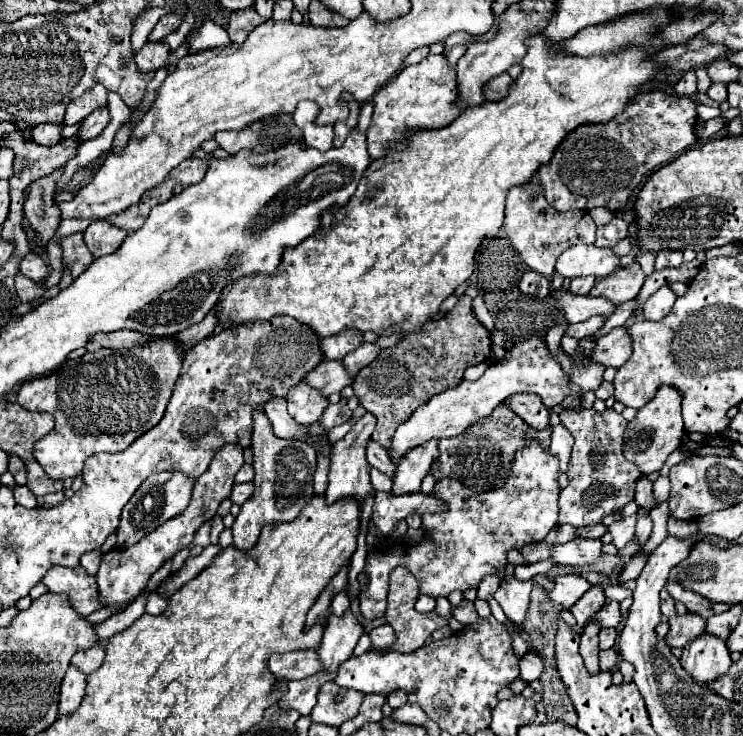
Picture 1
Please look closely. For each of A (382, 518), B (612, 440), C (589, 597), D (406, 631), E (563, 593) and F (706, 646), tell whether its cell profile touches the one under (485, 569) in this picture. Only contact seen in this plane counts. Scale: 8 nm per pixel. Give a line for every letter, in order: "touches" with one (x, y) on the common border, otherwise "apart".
A: touches (440, 501)
B: touches (558, 506)
C: apart
D: touches (389, 581)
E: apart
F: apart

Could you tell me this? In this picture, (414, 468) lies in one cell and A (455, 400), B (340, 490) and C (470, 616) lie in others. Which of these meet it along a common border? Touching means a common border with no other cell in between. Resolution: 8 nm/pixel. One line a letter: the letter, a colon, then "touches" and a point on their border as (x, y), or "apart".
A: touches (415, 447)
B: apart
C: apart

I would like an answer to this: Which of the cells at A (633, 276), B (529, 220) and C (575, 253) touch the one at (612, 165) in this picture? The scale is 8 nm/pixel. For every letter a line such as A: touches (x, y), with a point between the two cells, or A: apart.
A: apart
B: touches (554, 207)
C: apart

